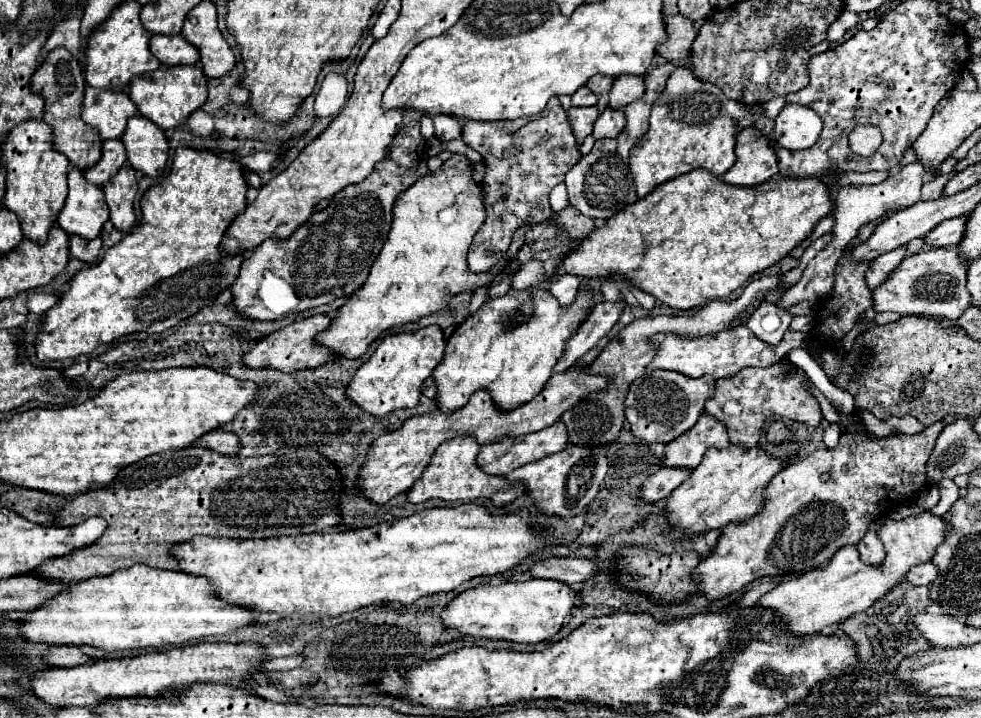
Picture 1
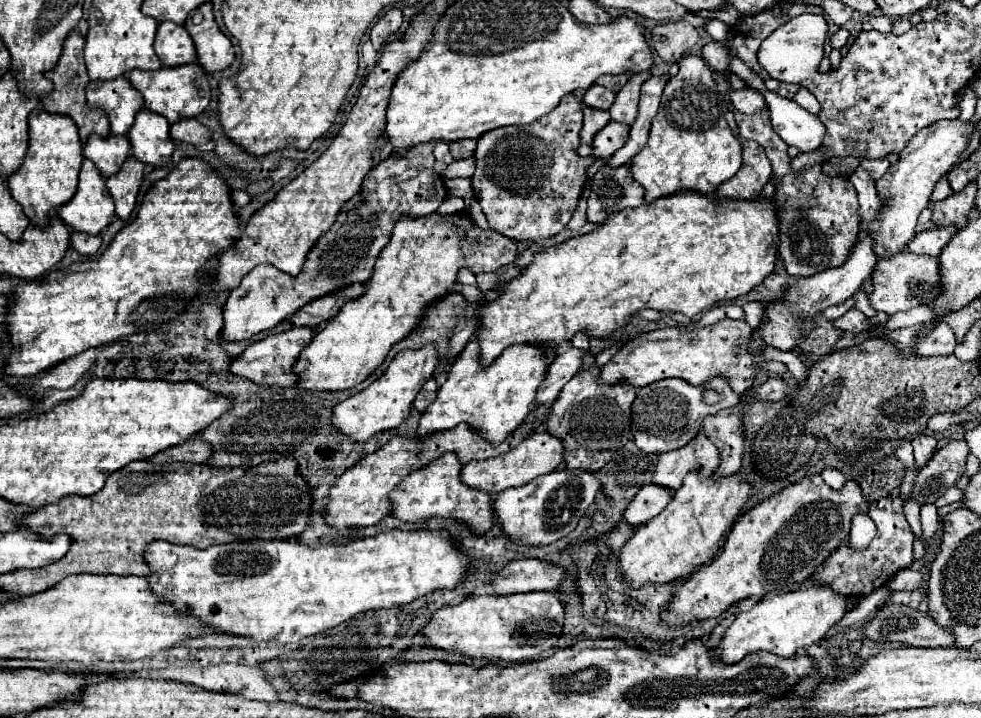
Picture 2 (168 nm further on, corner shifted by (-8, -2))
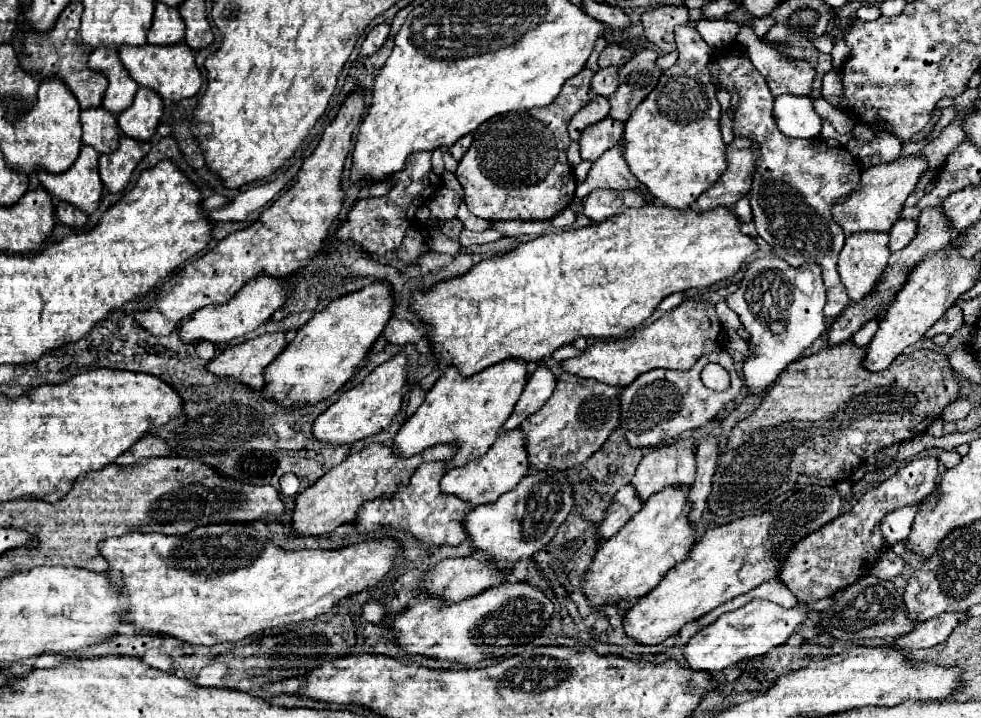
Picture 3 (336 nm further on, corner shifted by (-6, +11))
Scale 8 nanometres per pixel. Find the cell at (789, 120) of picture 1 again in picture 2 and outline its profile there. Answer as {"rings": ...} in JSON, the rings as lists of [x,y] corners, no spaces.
{"rings":[[[767,89],[763,91],[763,97],[769,107],[771,125],[787,145],[797,147],[803,153],[815,151],[821,145],[825,137],[825,125],[817,115],[801,109],[791,99],[785,99]]]}

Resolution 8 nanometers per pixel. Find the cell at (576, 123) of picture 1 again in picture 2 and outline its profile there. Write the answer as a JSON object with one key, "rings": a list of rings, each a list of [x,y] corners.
{"rings":[[[583,107],[583,129],[581,129],[581,143],[583,145],[591,145],[595,133],[599,133],[599,129],[603,129],[609,123],[609,111],[601,111],[601,109],[591,109],[591,107]]]}

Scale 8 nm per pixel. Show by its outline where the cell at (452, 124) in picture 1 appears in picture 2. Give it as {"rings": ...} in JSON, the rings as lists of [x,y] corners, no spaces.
{"rings":[[[453,141],[453,143],[449,143],[449,149],[455,159],[461,159],[461,157],[473,157],[475,145],[477,145],[477,141]]]}

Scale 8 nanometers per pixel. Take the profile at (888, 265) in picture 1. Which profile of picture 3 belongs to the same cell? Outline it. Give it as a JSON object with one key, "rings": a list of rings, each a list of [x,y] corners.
{"rings":[[[901,156],[893,164],[869,166],[861,174],[861,182],[859,182],[861,188],[851,192],[851,196],[847,196],[845,200],[839,200],[839,204],[835,204],[835,208],[831,208],[833,220],[841,228],[845,228],[845,232],[867,232],[867,230],[889,232],[889,228],[899,220],[903,202],[917,186],[925,168],[927,168],[927,162],[919,156]]]}

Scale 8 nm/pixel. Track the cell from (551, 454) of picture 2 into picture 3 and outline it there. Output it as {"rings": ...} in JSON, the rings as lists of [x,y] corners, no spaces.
{"rings":[[[519,428],[511,430],[511,432],[503,432],[495,444],[489,448],[487,454],[483,454],[481,458],[461,466],[461,468],[451,468],[445,472],[445,476],[441,478],[441,492],[443,494],[453,494],[459,496],[459,500],[475,506],[481,504],[493,504],[501,494],[513,490],[521,478],[525,478],[529,474],[529,464],[527,464],[527,452],[525,452],[525,444],[523,444],[525,436]]]}

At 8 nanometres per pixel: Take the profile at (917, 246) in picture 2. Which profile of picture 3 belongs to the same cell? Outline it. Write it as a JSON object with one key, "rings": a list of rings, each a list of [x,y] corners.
{"rings":[[[897,220],[895,226],[891,226],[891,232],[889,232],[889,250],[891,252],[897,252],[901,248],[905,248],[913,236],[915,236],[915,228],[917,228],[917,222],[915,220]]]}

